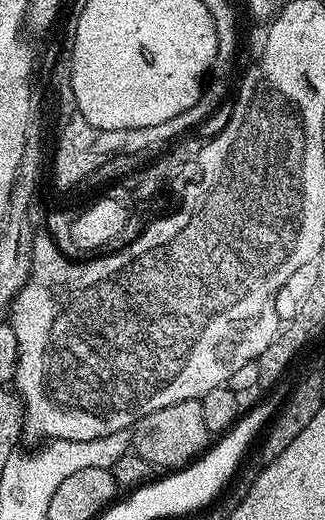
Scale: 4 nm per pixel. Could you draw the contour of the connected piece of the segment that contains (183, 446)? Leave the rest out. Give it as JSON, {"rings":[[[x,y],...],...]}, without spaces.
{"rings":[[[181,401],[172,403],[163,409],[140,418],[132,428],[134,434],[134,456],[144,459],[152,467],[158,465],[162,471],[173,471],[179,467],[189,466],[207,448],[206,440],[212,437],[209,429],[204,427],[202,402]]]}

